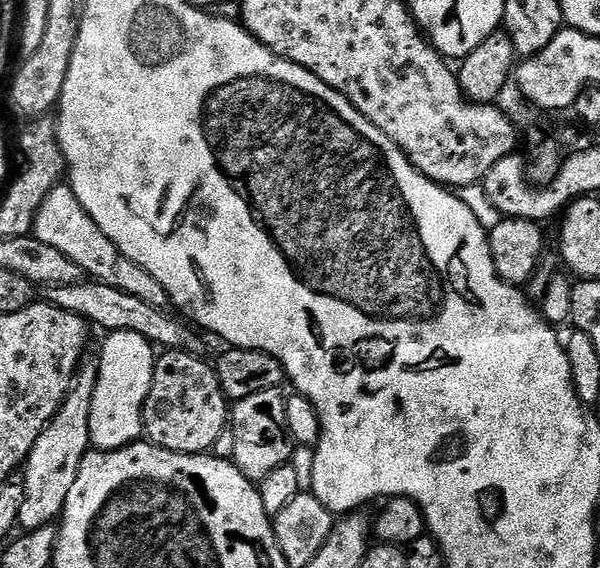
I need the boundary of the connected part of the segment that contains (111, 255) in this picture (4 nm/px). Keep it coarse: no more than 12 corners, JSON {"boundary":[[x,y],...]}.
{"boundary":[[72,186],[43,200],[33,234],[100,285],[170,305],[151,272],[127,260]]}

